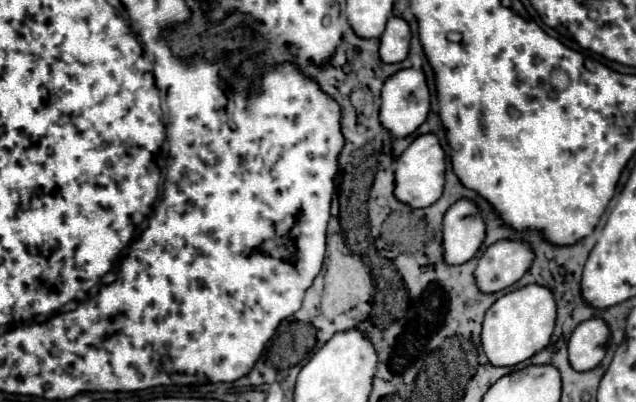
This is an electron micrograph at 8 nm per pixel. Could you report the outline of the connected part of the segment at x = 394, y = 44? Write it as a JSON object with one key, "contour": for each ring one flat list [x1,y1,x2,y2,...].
{"contour":[[391,16,379,38,379,58,387,64,403,62,409,54,409,26,403,18]]}

